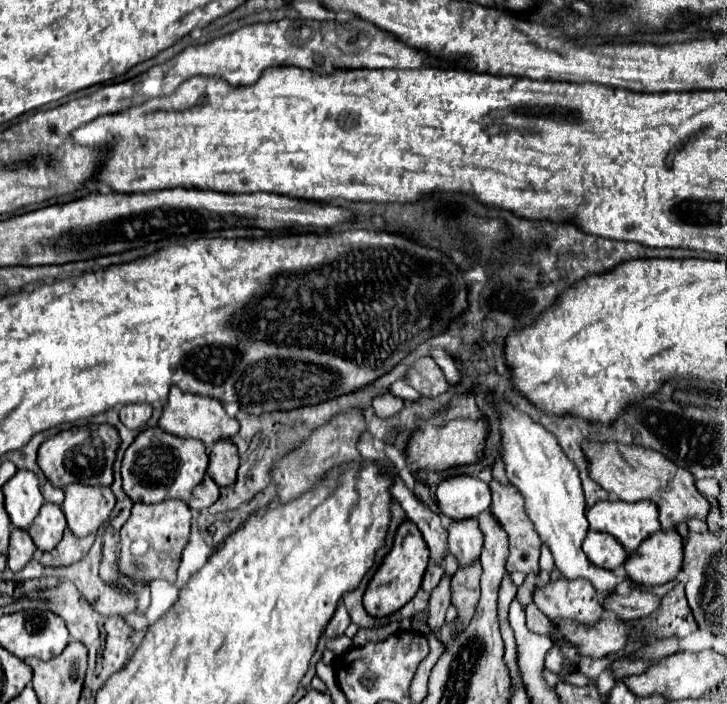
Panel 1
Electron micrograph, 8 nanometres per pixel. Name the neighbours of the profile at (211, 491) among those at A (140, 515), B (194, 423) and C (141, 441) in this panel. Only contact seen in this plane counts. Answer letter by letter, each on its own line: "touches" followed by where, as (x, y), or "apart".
A: touches (188, 505)
B: apart
C: touches (194, 488)

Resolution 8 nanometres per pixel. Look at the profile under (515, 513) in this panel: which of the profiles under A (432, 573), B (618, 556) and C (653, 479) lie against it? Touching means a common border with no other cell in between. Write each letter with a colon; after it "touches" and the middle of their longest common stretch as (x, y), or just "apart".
A: apart
B: apart
C: apart

